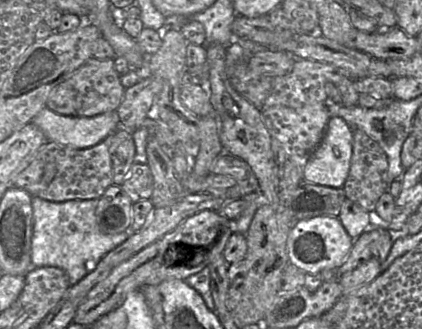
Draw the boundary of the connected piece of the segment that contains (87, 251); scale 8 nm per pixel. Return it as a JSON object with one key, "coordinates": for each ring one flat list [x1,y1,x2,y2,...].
{"coordinates":[[32,197,31,263,28,272,35,268,52,266,65,271,71,285,88,275,109,252,124,243,132,234,104,234,98,228,96,207,98,199,53,202]]}

